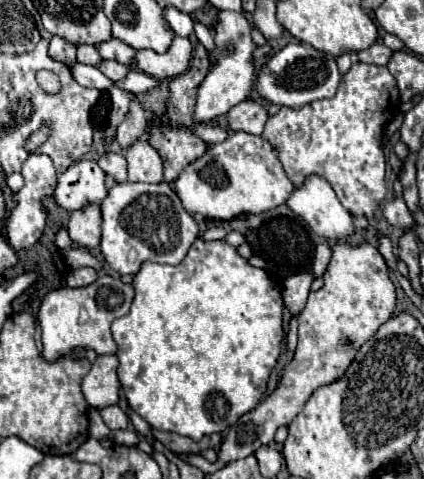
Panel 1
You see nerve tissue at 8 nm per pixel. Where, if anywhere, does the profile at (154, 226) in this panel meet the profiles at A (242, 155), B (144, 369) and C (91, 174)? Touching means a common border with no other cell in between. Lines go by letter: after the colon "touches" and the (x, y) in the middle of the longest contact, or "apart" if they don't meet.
A: touches (180, 200)
B: touches (166, 263)
C: touches (106, 196)

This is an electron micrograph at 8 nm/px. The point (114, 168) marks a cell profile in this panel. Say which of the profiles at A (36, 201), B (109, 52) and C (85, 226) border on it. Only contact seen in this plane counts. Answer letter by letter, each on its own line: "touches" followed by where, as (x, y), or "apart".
A: apart
B: apart
C: apart

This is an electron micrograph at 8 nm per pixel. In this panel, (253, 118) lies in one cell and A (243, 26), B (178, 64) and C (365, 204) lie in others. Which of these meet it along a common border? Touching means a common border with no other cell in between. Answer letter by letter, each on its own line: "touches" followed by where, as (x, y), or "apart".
A: touches (236, 104)
B: apart
C: touches (264, 125)

